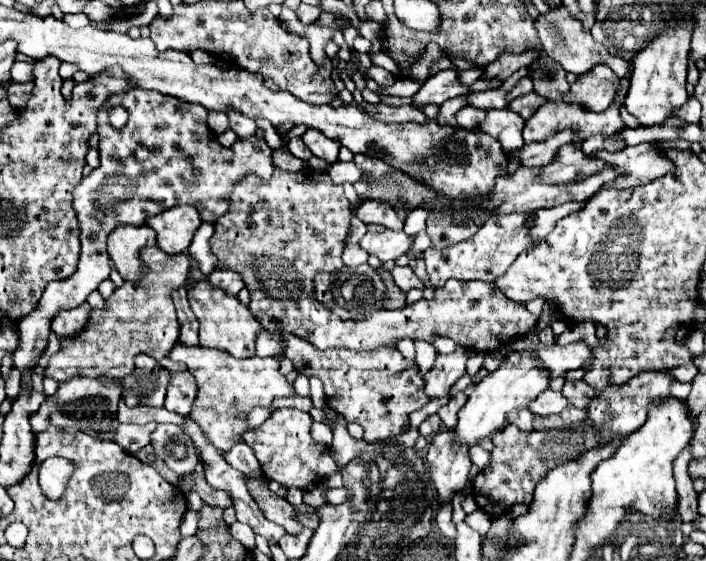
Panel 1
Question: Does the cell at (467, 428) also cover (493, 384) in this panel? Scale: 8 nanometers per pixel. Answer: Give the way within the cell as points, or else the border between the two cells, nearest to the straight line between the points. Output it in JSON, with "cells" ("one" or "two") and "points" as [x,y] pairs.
{"cells":"one","points":[[481,406]]}

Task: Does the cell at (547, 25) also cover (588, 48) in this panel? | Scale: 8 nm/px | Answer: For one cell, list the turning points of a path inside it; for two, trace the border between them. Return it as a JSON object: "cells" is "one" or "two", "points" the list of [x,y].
{"cells":"one","points":[[569,38]]}

